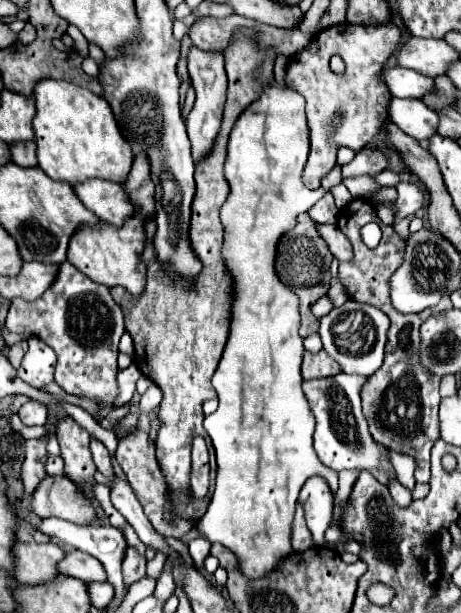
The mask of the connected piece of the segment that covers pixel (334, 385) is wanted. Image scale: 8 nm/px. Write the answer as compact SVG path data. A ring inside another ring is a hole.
M339 373L335 377L327 377L327 379L303 381L303 393L317 419L315 451L317 451L321 463L335 471L355 467L359 471L379 473L383 469L385 451L369 435L367 421L361 413L361 405L351 403L351 399L359 399L359 391L365 385L365 381L367 381L367 377L363 377L363 375L347 375L347 373Z

